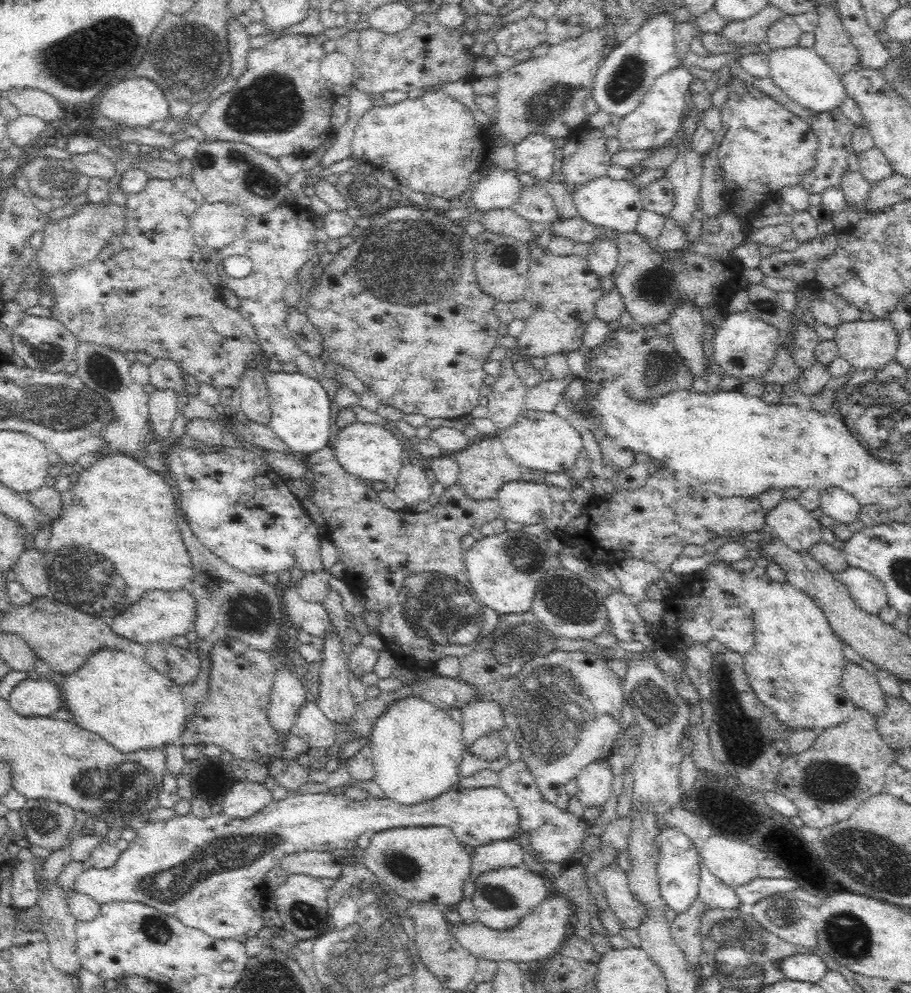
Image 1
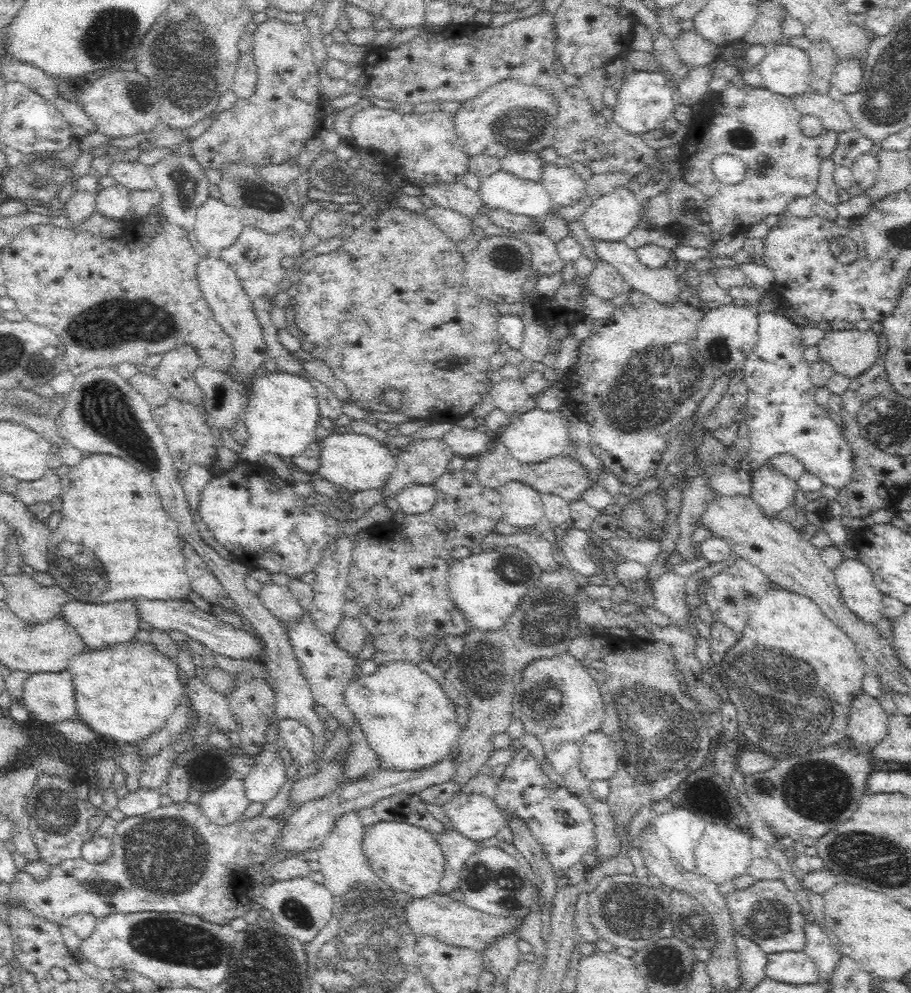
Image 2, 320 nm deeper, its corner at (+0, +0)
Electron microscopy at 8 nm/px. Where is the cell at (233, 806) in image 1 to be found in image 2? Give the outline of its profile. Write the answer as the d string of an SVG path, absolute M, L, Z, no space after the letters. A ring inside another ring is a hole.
M229 778L216 789L202 793L197 807L210 822L226 826L238 821L248 805L243 780Z

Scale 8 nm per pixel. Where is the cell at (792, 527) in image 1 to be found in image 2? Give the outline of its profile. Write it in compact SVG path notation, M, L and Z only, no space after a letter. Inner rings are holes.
M766 462L750 474L750 498L758 504L764 515L778 518L778 514L794 501L797 483L774 471L774 468L770 467L770 462Z

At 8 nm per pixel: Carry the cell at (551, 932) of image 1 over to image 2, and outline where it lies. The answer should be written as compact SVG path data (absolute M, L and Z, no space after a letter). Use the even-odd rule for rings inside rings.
M428 894L424 898L414 898L403 902L404 920L415 937L430 936L448 947L464 948L482 951L497 937L510 933L515 927L520 927L525 920L514 917L494 916L470 908L461 898L452 895Z

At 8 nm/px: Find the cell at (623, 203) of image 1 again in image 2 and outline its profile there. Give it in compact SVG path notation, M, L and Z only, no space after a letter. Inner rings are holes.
M556 162L543 163L540 166L540 181L551 196L553 205L575 204L584 194L585 180L570 166Z

